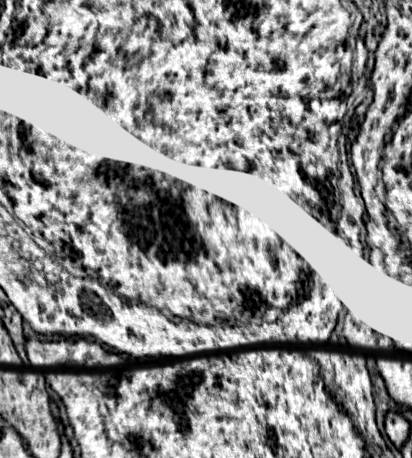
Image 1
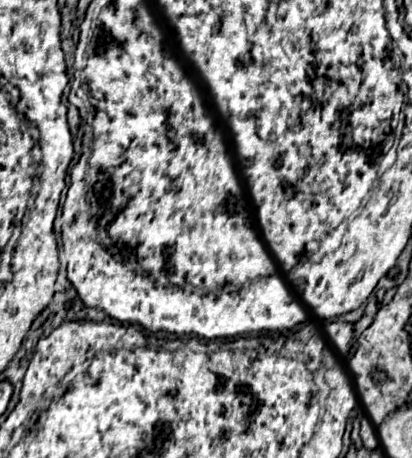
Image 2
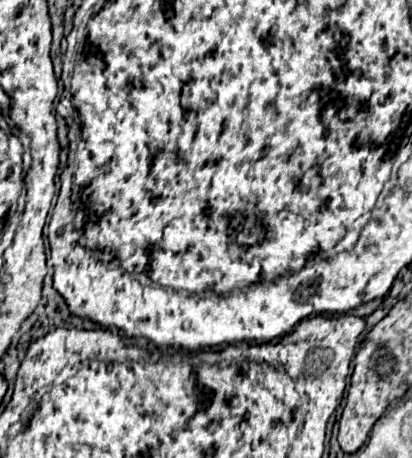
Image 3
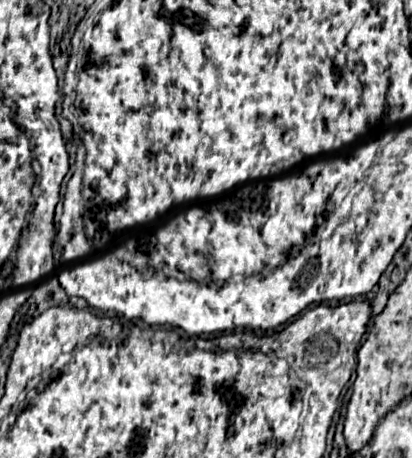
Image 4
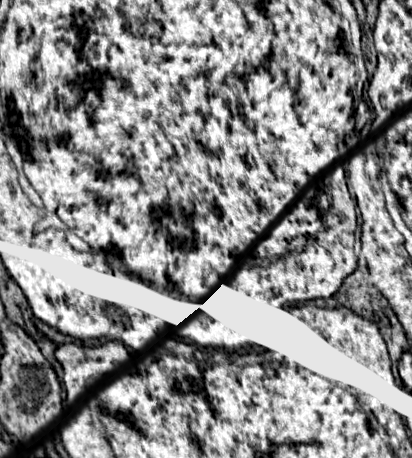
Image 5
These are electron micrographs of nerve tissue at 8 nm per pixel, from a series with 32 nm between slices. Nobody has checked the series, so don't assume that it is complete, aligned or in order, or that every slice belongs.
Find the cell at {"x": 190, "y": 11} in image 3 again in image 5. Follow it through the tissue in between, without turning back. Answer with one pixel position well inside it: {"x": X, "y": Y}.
{"x": 158, "y": 81}

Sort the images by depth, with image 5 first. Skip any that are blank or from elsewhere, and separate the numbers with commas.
5, 3, 2, 4, 1

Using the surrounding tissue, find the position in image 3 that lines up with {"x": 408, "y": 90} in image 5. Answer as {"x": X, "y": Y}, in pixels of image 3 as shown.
{"x": 18, "y": 85}

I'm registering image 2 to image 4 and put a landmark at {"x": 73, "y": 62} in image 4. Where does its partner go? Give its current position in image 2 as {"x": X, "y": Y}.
{"x": 84, "y": 44}

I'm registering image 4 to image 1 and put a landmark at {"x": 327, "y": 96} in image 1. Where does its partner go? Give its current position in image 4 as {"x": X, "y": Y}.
{"x": 101, "y": 111}

